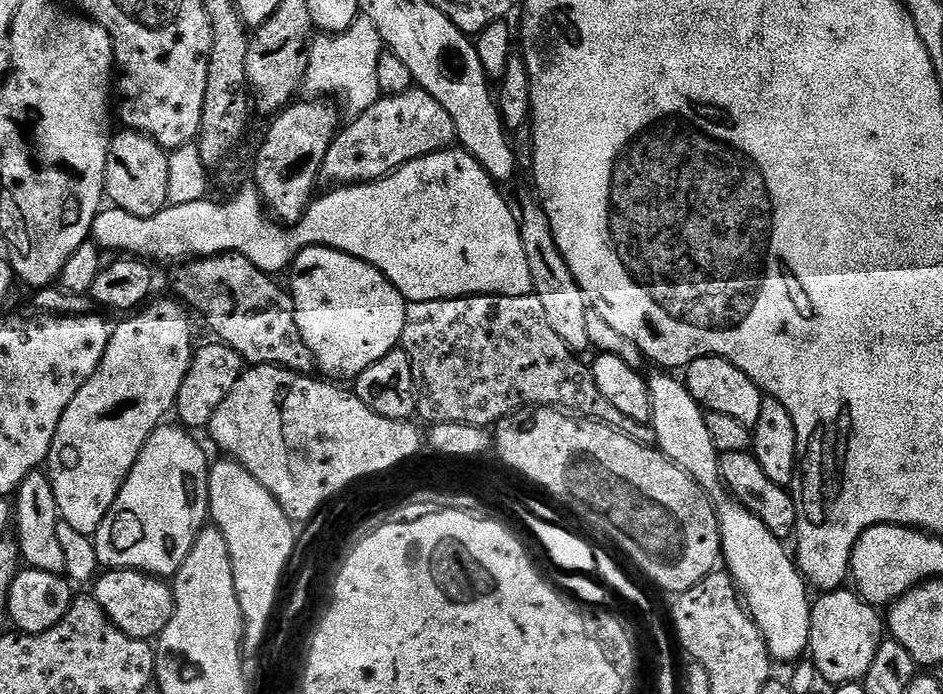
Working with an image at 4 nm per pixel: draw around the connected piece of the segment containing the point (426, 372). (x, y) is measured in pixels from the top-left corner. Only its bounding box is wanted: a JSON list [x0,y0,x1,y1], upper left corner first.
[400,294,656,444]

